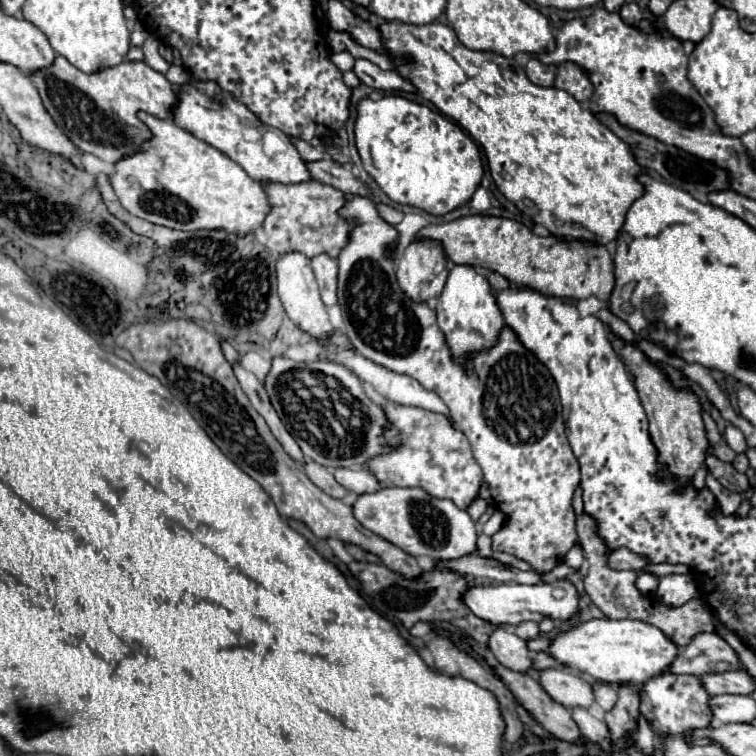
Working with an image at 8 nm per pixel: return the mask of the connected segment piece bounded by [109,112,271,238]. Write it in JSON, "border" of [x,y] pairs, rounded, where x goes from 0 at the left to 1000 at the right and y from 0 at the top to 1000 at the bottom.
{"border":[[[184,148],[184,156],[202,175],[202,185],[189,190],[189,201],[155,214],[152,230],[144,235],[165,278],[171,278],[176,286],[189,288],[194,294],[221,299],[229,304],[247,304],[247,307],[300,304],[303,310],[316,310],[316,315],[321,315],[321,310],[335,310],[348,299],[351,286],[358,280],[353,254],[340,238],[329,235],[329,230],[313,214],[300,209],[279,190],[261,185],[255,177],[237,169],[226,159],[210,159],[192,148]]]}

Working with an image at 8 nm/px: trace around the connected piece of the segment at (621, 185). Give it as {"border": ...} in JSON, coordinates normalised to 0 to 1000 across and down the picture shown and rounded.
{"border":[[[512,29],[501,34],[501,40],[528,98],[546,108],[562,132],[573,135],[591,156],[602,159],[639,193],[649,233],[668,262],[729,310],[798,325],[816,317],[829,278],[853,254],[853,246],[845,241],[853,225],[845,220],[835,193],[798,167],[782,146],[769,140],[747,119],[702,111],[681,77],[615,63],[597,34],[581,29],[562,34]]]}

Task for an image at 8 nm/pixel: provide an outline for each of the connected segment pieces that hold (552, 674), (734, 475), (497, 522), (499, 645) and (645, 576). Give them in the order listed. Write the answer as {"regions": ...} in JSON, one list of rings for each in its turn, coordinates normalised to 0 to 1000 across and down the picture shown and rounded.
{"regions":[[[[724,884],[713,889],[713,905],[734,929],[750,937],[779,937],[784,931],[784,910],[771,897],[745,886],[745,884]]],[[[943,601],[933,606],[933,616],[954,638],[956,646],[967,651],[985,651],[991,646],[991,635],[985,627],[978,627],[967,614],[948,608]]],[[[655,675],[655,677],[652,677],[652,683],[644,688],[644,693],[642,693],[639,704],[642,704],[644,709],[652,709],[655,704],[660,704],[660,701],[665,698],[665,693],[668,693],[668,683],[665,683],[660,675]]],[[[657,831],[647,844],[647,860],[655,865],[660,878],[671,881],[673,886],[700,892],[705,886],[705,876],[700,870],[700,860],[694,847],[671,836],[668,831]]],[[[853,754],[845,757],[845,762],[843,762],[843,778],[848,780],[848,786],[864,788],[866,780],[869,780],[869,772],[872,772],[872,762],[866,762],[861,757],[853,757]]]]}

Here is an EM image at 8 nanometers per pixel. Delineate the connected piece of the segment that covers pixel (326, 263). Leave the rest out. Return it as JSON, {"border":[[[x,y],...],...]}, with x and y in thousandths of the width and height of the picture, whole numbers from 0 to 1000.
{"border":[[[422,336],[411,344],[411,352],[414,352],[430,405],[443,405],[446,402],[446,360],[448,360],[446,347],[433,336]]]}

